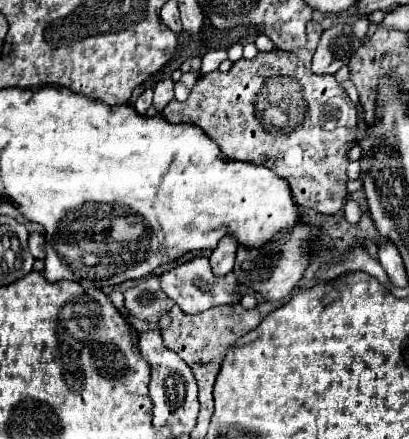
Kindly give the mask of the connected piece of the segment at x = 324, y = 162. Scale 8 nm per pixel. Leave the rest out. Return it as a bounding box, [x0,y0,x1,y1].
[161,21,357,213]

